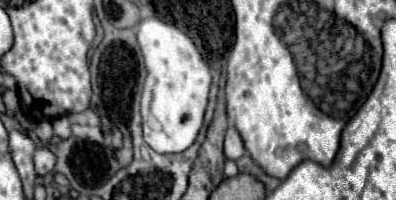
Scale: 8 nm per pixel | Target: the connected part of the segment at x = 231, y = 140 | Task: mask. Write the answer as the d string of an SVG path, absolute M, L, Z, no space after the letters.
M229 125L227 133L225 133L223 153L225 153L225 159L231 159L231 161L237 161L237 159L245 153L243 141L241 141L241 137L239 137L239 133L235 131L235 127L233 127L233 125Z

